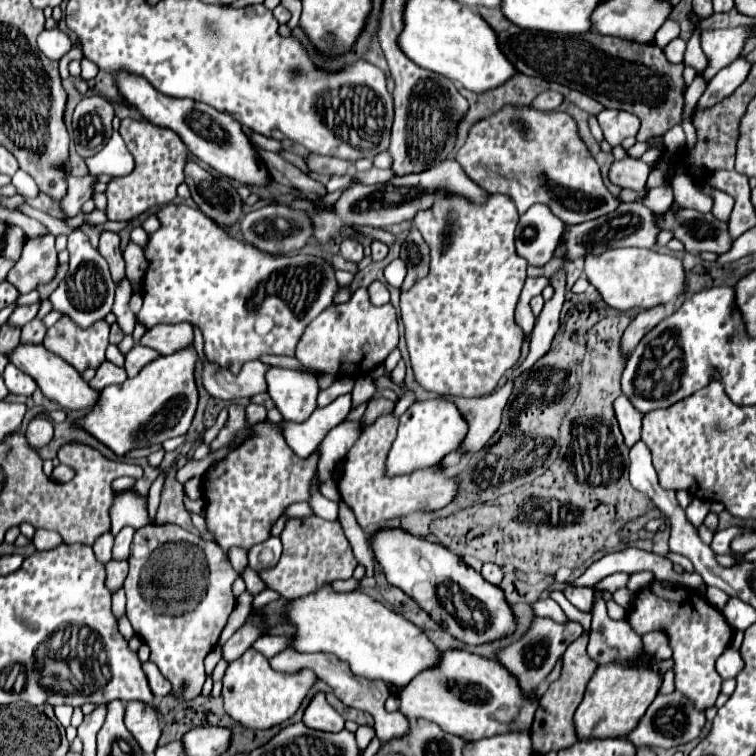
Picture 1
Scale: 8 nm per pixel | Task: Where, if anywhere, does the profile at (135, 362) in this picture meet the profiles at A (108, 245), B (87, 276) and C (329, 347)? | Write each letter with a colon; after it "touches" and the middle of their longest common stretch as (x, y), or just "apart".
A: apart
B: apart
C: apart

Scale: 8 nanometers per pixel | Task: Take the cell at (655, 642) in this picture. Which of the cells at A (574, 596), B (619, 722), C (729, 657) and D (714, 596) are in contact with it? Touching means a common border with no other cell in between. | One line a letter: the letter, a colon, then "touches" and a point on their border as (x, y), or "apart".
A: apart
B: touches (652, 655)
C: apart
D: apart

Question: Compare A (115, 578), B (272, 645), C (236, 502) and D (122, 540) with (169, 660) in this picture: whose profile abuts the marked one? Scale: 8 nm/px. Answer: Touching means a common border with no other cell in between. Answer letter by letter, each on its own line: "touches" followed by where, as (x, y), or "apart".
A: touches (126, 574)
B: apart
C: touches (220, 546)
D: touches (130, 544)

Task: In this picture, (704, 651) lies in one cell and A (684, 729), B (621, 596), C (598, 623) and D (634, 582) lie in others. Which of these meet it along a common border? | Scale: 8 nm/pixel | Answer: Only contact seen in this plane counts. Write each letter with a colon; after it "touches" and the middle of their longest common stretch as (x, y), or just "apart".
A: touches (690, 698)
B: touches (633, 604)
C: touches (632, 627)
D: touches (644, 586)

